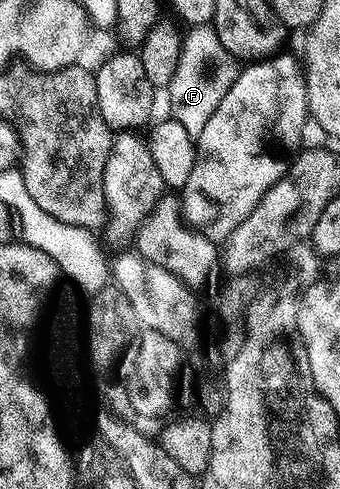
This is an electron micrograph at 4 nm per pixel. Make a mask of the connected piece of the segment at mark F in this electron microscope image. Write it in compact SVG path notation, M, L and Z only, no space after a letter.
M210 23L190 27L184 33L180 45L180 56L176 62L175 72L168 77L166 83L168 115L179 122L187 134L197 137L219 106L219 102L223 100L223 95L227 94L227 90L234 84L240 67L237 58L230 55L219 41L219 36L215 34Z

